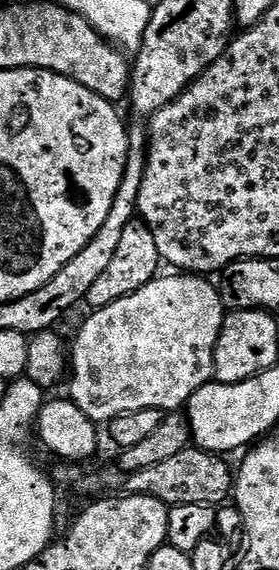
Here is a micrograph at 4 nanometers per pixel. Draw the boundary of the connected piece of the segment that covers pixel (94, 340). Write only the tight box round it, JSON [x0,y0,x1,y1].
[68,272,227,424]

